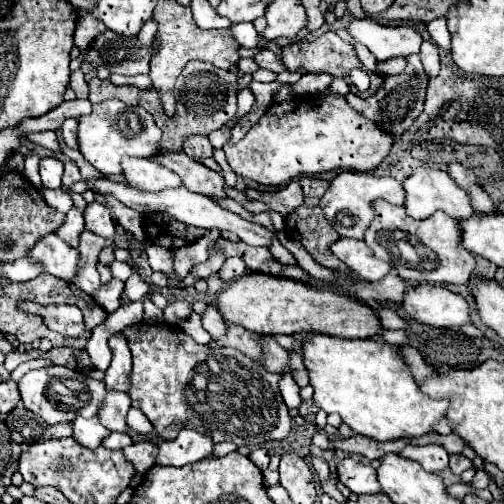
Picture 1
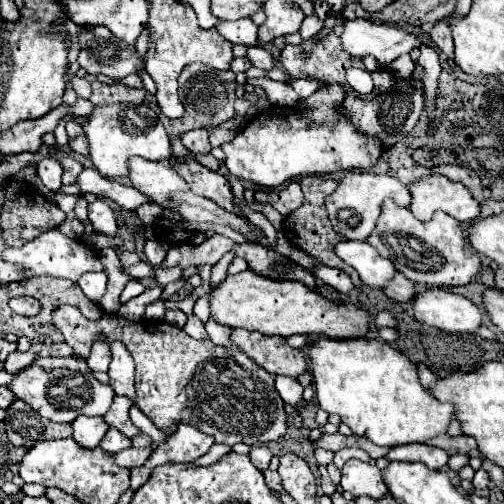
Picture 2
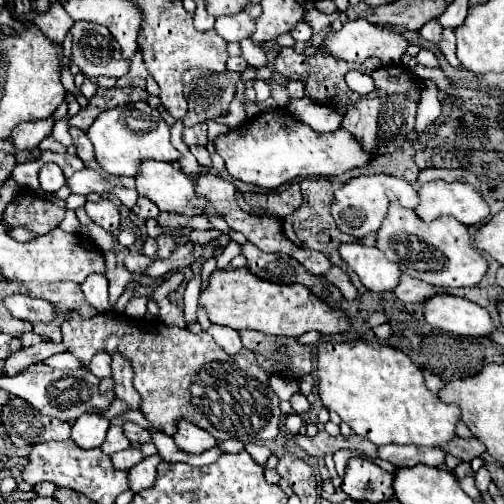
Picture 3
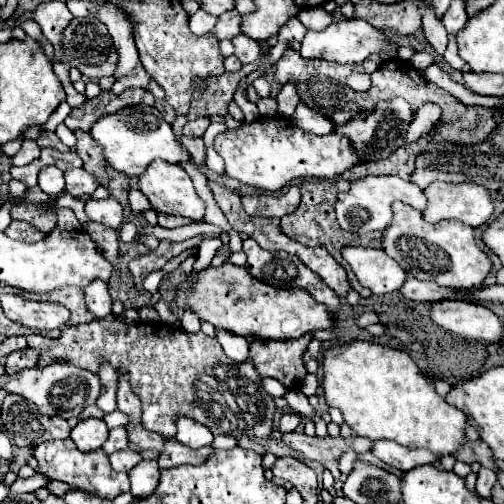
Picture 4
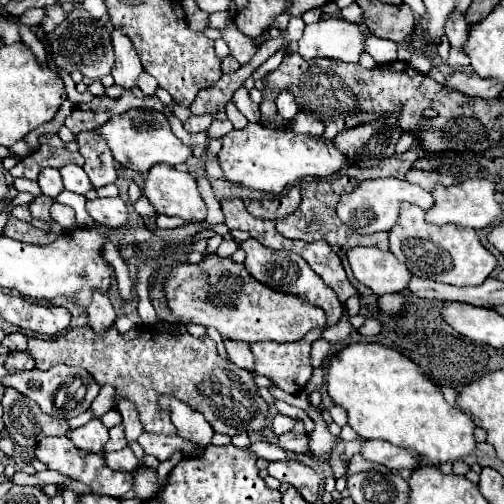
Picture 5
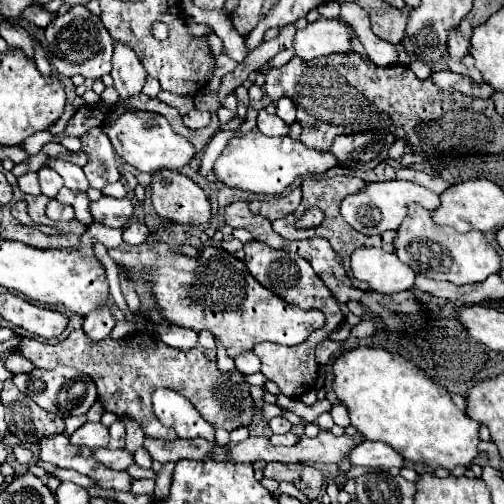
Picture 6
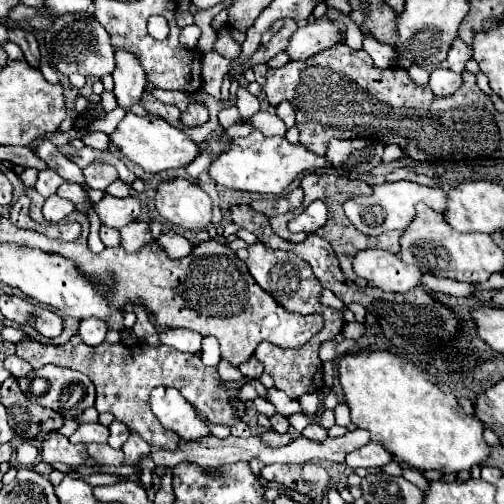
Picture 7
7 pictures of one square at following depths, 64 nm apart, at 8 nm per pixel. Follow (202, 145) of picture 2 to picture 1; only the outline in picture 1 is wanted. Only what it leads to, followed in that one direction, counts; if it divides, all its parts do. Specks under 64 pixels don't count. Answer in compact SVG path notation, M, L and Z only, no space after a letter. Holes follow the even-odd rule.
M192 136L192 140L186 140L186 144L184 144L184 154L198 162L212 156L212 152L214 152L214 148L206 136Z

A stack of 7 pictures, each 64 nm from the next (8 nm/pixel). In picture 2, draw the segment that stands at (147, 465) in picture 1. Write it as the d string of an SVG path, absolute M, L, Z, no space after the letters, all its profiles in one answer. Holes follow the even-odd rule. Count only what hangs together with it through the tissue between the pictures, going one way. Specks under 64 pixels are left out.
M146 446L146 448L126 448L122 452L116 454L116 464L124 466L124 468L136 468L136 466L144 466L144 462L148 460L148 456L152 454L152 448Z

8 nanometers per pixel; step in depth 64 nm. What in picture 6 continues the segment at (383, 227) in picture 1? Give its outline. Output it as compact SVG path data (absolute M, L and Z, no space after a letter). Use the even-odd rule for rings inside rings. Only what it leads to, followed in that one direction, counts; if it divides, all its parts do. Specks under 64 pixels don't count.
M408 206L408 214L394 238L396 256L408 264L416 274L422 274L432 280L446 280L452 284L478 284L484 282L490 274L500 270L500 256L488 244L484 234L472 232L456 232L450 226L438 226L432 222L430 212L422 206Z

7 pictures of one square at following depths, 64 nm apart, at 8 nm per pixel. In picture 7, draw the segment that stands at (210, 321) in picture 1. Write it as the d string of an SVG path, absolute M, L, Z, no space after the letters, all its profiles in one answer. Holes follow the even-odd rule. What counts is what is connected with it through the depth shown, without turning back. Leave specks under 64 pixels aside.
M250 356L250 360L246 360L246 362L242 362L242 364L238 366L238 370L240 370L244 376L258 378L258 376L262 374L262 364L260 364L254 356Z

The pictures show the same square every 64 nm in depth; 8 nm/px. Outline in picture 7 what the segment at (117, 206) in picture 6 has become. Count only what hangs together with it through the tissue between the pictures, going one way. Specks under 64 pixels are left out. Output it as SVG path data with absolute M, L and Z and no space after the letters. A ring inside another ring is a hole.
M106 194L98 204L94 204L94 210L102 224L116 228L116 230L138 220L142 214L142 206L140 206L138 198L132 198L132 196L114 198L110 194Z

